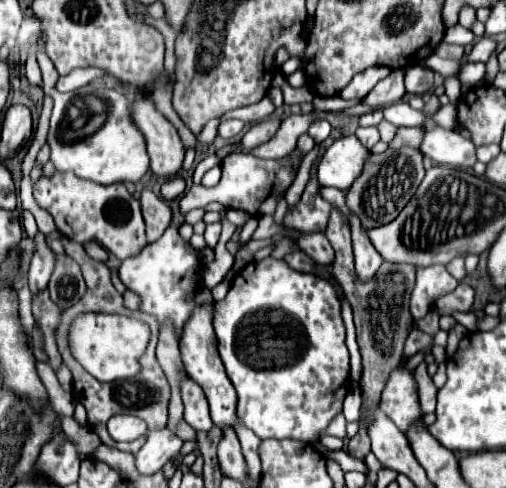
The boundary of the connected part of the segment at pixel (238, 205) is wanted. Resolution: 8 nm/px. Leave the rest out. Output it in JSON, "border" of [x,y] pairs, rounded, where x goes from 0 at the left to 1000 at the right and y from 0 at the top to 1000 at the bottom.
{"border":[[[581,305],[573,318],[561,326],[510,326],[502,318],[474,318],[474,314],[455,314],[439,330],[439,367],[427,383],[399,383],[399,379],[379,379],[372,395],[356,408],[356,436],[368,441],[379,428],[399,428],[411,416],[427,412],[439,416],[447,428],[474,428],[486,432],[498,445],[518,445],[518,441],[538,441],[545,432],[545,420],[553,404],[565,395],[565,387],[577,379],[589,342],[597,334],[597,314]]]}

